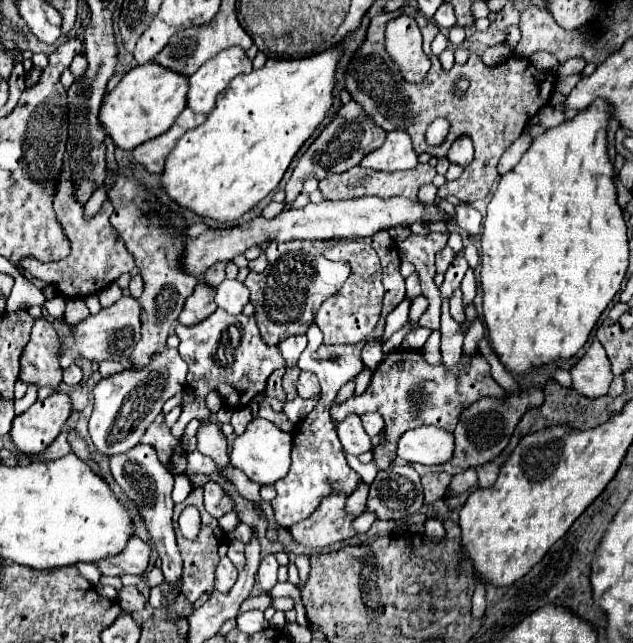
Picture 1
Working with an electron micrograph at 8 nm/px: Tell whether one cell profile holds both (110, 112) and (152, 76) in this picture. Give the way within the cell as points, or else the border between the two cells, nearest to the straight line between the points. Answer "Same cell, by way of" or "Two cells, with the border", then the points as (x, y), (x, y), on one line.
Same cell, by way of (110, 113), (131, 105)

